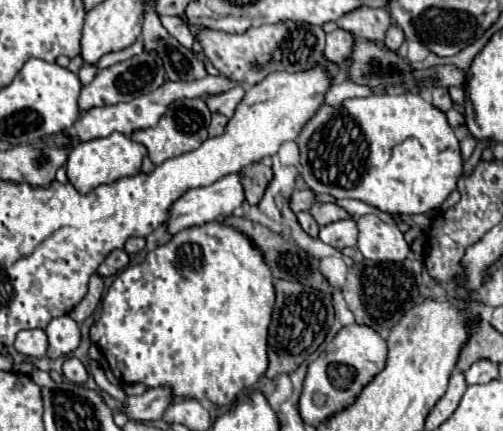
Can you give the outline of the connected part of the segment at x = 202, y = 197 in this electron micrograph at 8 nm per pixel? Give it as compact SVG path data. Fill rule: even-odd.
M232 173L222 177L220 181L208 185L208 187L198 187L198 189L190 189L186 191L170 209L170 217L168 217L168 231L174 235L180 229L188 229L194 225L204 225L210 221L218 221L222 217L232 215L234 209L242 207L244 203L244 185L242 185L242 173Z

